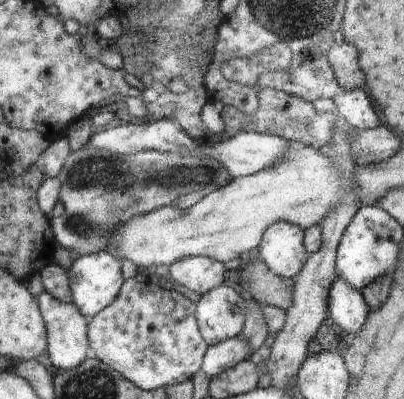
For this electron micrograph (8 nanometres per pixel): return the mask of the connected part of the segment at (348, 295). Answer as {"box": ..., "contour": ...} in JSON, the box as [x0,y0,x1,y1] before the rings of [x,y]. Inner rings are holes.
{"box":[328,278,370,333],"contour":[[[338,278],[329,292],[328,321],[340,326],[342,332],[353,333],[362,328],[370,308],[362,293],[347,280]]]}

